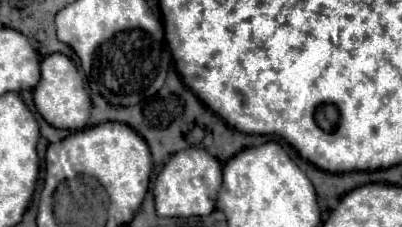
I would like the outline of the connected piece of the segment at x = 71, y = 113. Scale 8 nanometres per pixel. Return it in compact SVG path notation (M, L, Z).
M50 54L42 60L42 78L38 86L34 88L34 104L36 110L42 114L42 118L58 128L58 130L82 130L88 124L90 118L90 96L86 94L83 78L80 78L80 72L72 64L72 60L64 54Z

